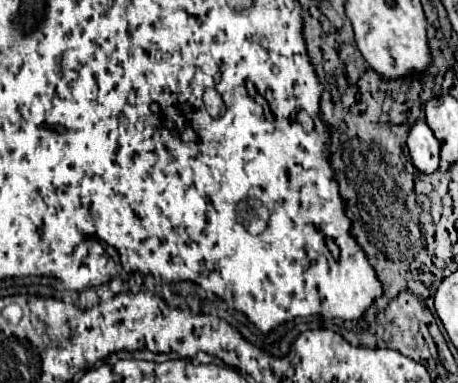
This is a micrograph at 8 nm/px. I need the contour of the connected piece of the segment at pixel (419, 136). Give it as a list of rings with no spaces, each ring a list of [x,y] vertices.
[[[415,122],[409,136],[407,136],[407,148],[413,166],[421,174],[433,174],[439,168],[439,146],[437,138],[433,138],[433,132],[425,122]]]

